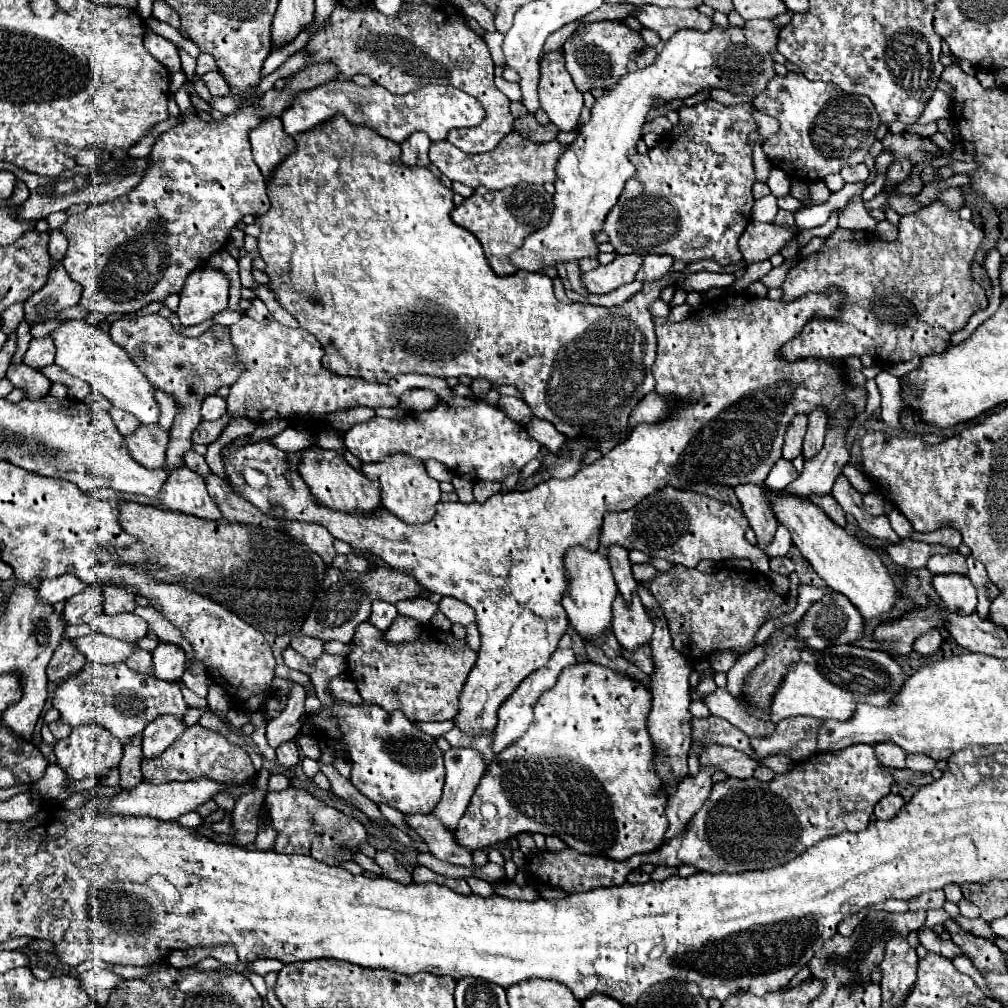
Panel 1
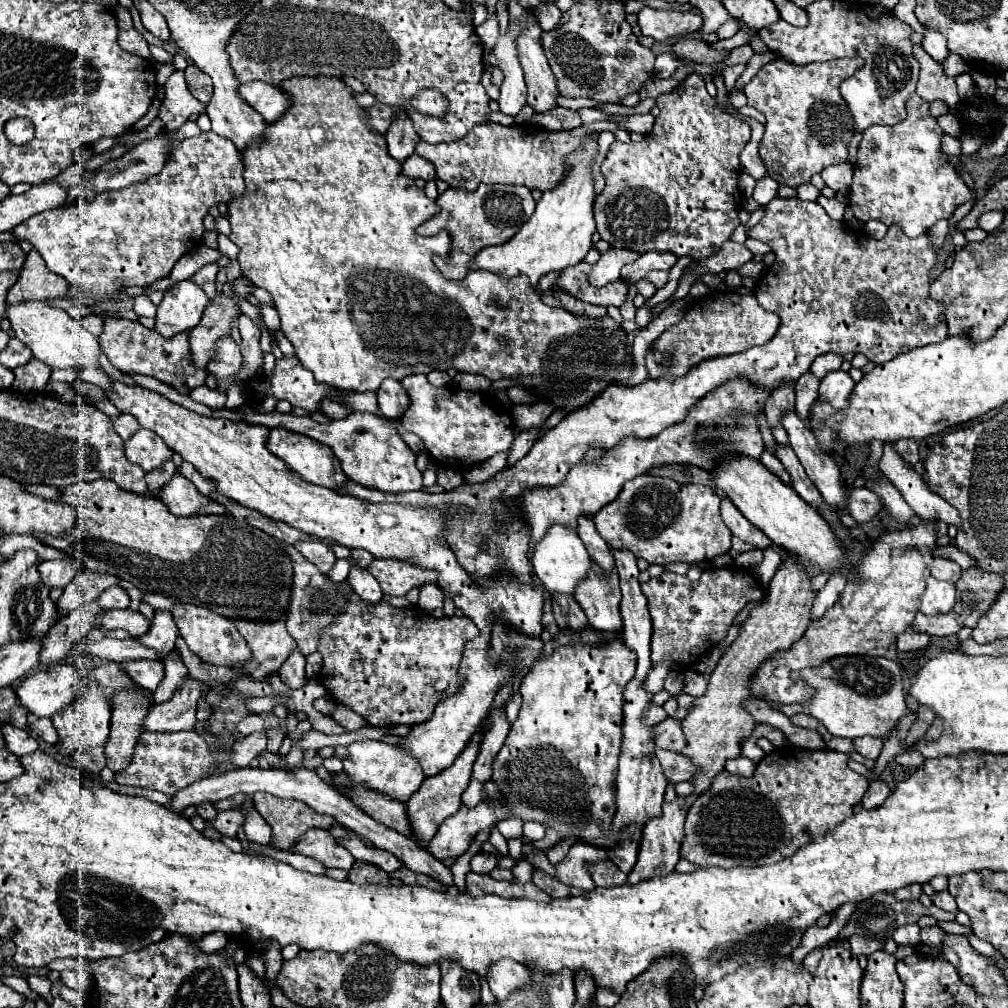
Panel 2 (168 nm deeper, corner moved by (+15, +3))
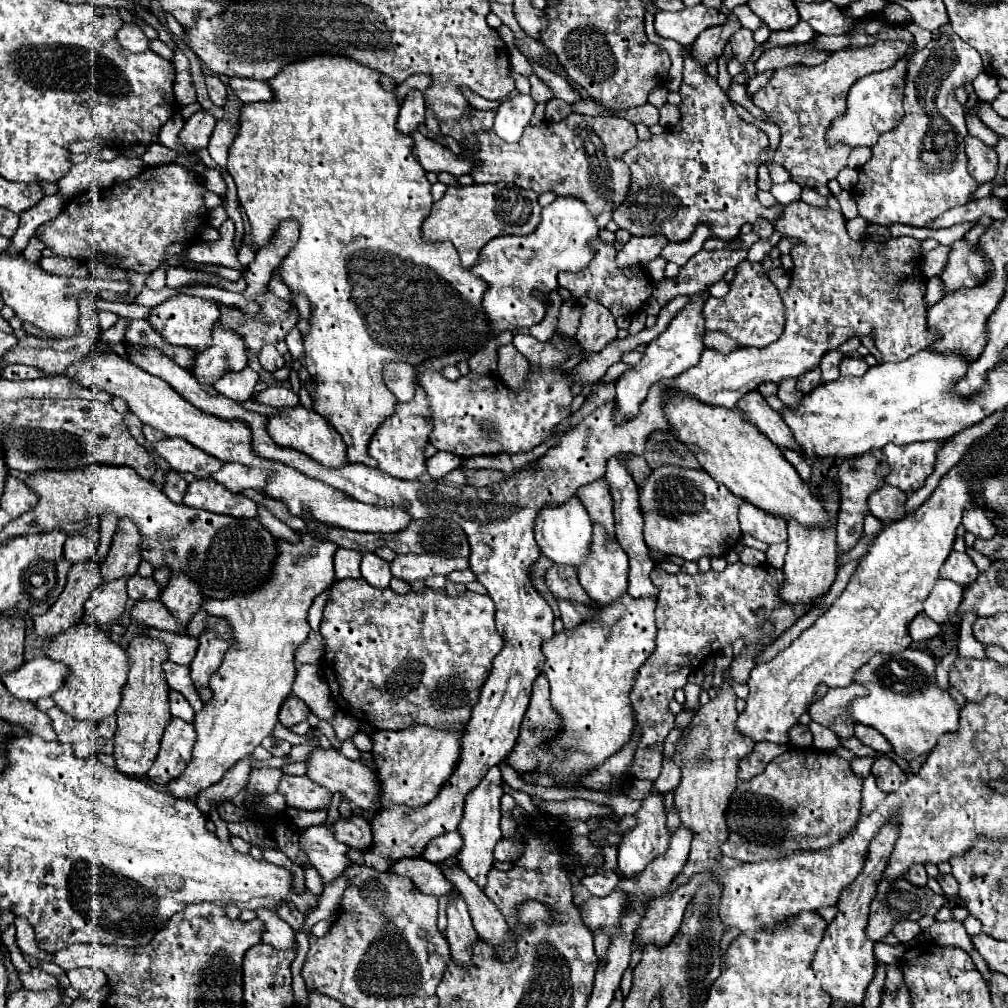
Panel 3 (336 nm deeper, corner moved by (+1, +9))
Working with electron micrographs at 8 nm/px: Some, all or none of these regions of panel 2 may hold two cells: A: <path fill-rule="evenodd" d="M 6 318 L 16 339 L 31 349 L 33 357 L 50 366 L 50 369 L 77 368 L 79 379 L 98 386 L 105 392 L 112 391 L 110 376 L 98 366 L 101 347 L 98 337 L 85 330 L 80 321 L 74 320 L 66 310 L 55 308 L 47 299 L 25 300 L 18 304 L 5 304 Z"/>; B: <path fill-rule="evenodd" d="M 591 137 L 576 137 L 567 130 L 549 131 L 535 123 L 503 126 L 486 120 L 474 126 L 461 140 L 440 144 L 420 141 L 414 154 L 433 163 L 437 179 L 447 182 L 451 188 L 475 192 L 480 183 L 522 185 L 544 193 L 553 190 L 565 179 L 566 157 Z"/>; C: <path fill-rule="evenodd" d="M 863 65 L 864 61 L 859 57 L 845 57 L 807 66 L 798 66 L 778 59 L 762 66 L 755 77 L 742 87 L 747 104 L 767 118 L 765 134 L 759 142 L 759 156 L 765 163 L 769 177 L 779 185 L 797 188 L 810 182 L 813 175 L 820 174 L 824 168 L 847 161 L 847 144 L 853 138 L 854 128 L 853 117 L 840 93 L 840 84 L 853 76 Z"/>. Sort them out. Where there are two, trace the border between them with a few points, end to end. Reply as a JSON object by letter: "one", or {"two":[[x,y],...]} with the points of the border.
{"A":"one","B":"one","C":"one"}

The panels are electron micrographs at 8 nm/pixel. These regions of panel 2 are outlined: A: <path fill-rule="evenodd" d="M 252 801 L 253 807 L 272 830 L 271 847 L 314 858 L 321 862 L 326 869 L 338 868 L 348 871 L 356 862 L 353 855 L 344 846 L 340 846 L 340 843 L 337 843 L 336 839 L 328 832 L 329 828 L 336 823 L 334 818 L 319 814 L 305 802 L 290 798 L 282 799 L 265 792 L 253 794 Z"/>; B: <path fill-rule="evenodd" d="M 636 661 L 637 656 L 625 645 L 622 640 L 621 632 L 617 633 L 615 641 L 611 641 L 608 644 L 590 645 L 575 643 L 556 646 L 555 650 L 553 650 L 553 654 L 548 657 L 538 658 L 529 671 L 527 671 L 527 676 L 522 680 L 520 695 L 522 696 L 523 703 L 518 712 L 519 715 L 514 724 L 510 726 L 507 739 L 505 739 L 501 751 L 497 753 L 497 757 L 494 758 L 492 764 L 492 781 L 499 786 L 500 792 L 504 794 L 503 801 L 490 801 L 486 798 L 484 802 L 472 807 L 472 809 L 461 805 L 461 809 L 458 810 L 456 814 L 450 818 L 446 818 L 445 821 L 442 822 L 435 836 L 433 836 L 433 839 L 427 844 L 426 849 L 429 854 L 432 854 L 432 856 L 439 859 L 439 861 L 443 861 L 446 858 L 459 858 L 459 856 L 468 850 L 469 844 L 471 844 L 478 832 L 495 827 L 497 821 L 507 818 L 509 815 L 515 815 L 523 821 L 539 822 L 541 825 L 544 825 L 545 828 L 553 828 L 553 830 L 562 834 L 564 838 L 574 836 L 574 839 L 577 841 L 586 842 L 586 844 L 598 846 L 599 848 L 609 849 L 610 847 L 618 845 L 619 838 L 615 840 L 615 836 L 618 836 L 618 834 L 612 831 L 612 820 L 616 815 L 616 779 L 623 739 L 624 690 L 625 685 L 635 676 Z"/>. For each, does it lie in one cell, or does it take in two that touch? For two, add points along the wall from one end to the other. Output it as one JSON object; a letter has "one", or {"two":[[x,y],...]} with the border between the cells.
{"A":{"two":[[327,830],[322,828],[307,829],[297,838],[290,850]]},"B":"one"}

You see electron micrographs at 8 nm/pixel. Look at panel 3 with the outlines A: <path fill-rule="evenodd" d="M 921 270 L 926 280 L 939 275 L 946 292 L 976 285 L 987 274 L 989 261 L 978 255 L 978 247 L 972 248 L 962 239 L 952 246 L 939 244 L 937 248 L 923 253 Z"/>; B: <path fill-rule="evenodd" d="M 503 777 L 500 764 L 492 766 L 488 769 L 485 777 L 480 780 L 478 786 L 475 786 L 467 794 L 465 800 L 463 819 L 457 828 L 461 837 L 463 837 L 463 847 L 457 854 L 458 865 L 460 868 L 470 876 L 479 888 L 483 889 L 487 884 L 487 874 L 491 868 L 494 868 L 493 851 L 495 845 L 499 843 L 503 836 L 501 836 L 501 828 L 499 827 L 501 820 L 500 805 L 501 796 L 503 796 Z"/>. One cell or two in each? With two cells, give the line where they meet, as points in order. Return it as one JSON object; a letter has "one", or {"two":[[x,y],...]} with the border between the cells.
{"A":{"two":[[950,246],[947,254],[948,257],[940,275]]},"B":"one"}

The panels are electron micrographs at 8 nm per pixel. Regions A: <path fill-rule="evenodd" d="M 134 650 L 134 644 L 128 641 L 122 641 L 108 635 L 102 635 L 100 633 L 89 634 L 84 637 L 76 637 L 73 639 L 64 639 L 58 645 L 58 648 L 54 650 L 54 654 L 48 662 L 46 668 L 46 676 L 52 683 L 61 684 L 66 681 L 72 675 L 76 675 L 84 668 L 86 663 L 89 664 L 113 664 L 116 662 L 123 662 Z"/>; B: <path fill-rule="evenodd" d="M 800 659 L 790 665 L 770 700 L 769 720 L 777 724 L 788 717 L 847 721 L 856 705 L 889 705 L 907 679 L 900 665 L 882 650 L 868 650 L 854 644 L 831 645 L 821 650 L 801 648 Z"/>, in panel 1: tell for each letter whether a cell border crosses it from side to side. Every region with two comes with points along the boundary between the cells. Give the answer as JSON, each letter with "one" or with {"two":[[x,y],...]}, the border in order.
{"A":{"two":[[68,639],[85,656],[87,662]]},"B":"one"}

